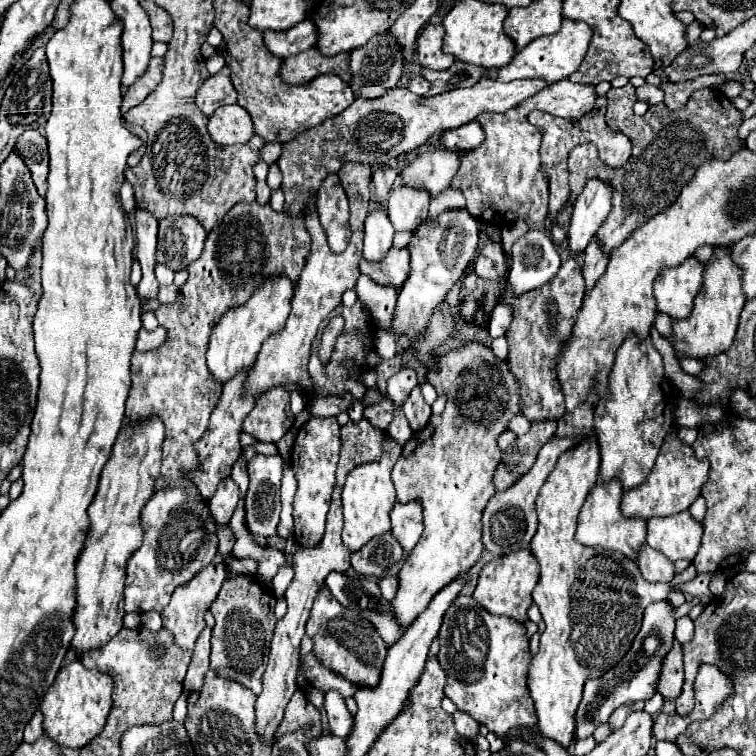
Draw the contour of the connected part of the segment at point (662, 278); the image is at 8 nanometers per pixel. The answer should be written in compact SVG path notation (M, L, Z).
M696 258L684 260L678 268L666 268L654 282L656 308L674 320L688 318L692 304L702 286L704 264Z

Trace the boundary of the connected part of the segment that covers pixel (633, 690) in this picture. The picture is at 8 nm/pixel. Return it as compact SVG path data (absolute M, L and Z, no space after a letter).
M664 600L652 602L644 610L642 628L640 628L636 640L632 642L632 648L628 650L628 654L620 660L620 664L616 664L616 668L606 672L602 678L586 680L584 698L576 712L576 738L592 736L592 732L600 724L608 722L610 714L618 706L622 706L626 702L636 702L636 700L648 700L656 694L656 682L658 682L662 660L674 642L674 634L672 634L674 624L676 624L676 620L672 618L672 606Z

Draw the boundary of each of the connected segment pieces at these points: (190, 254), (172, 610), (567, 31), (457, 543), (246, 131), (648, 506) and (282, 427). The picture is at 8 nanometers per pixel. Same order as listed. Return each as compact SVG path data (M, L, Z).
M192 216L162 218L158 226L156 260L172 270L186 268L200 258L206 236L204 228Z
M218 554L208 568L204 568L198 576L194 576L188 584L182 584L180 588L174 590L172 594L172 600L170 604L160 612L162 616L162 622L164 622L164 628L172 632L176 644L180 648L186 648L186 650L192 650L194 644L196 644L196 638L200 636L200 632L204 630L204 612L212 606L212 600L216 600L222 584L226 580L226 568L224 568L224 560L222 556Z
M564 20L560 32L544 38L536 38L530 42L524 50L520 50L510 64L498 70L498 80L500 82L510 82L510 80L520 80L520 78L544 78L546 82L558 82L568 78L584 60L588 44L592 38L592 28L588 24L578 22L578 20Z
M470 342L460 346L458 350L450 350L446 356L438 358L438 370L428 374L428 382L436 388L438 394L448 394L446 408L440 416L428 420L428 424L414 432L412 438L406 442L400 460L392 470L392 482L396 486L398 498L396 502L420 502L424 514L424 532L408 554L404 566L398 572L398 590L392 604L392 616L396 622L406 630L418 614L422 614L432 596L450 584L454 578L466 574L480 558L482 546L482 510L486 502L496 494L492 484L492 474L500 464L500 448L496 444L498 436L506 430L508 420L520 414L518 402L518 384L516 378L510 374L508 364L494 358L490 348Z
M240 104L220 106L212 118L208 118L208 134L220 146L246 144L254 136L254 126Z
M672 430L664 436L664 442L660 446L660 454L656 458L656 464L646 478L644 484L638 488L626 490L622 496L622 514L626 518L654 518L654 516L672 516L678 512L688 510L688 506L700 496L702 484L708 480L708 462L698 460L694 456L694 450L684 444L678 434Z
M270 388L264 396L258 396L254 410L242 424L242 432L260 442L280 440L294 420L288 402L290 398L284 388Z

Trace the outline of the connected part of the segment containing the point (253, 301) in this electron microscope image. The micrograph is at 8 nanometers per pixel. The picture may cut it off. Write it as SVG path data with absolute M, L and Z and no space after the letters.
M272 274L260 288L256 288L254 296L250 296L246 304L228 310L216 322L216 326L214 326L212 334L210 334L206 358L208 358L210 372L218 382L226 382L236 372L252 368L252 364L256 362L256 356L258 356L258 352L262 348L262 342L270 334L280 332L284 328L284 322L286 322L286 318L290 314L292 292L294 292L294 284L290 282L288 276Z

